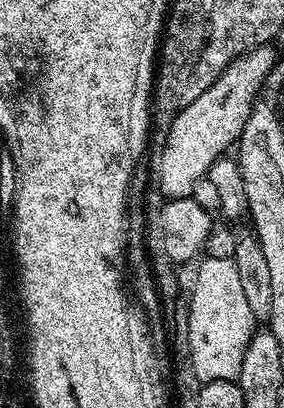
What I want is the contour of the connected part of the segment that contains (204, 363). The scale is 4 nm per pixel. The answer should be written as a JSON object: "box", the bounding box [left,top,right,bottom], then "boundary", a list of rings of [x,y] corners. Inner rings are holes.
{"box":[186,264,258,383],"boundary":[[[233,264],[198,267],[196,283],[192,286],[192,299],[186,302],[186,309],[188,323],[193,327],[189,335],[193,341],[191,342],[193,350],[187,353],[187,357],[192,362],[193,372],[200,377],[201,383],[233,380],[228,375],[228,366],[236,366],[236,358],[232,358],[232,350],[236,350],[236,342],[240,342],[240,334],[244,334],[244,326],[249,326],[253,331],[258,326],[242,294],[238,268]]]}

